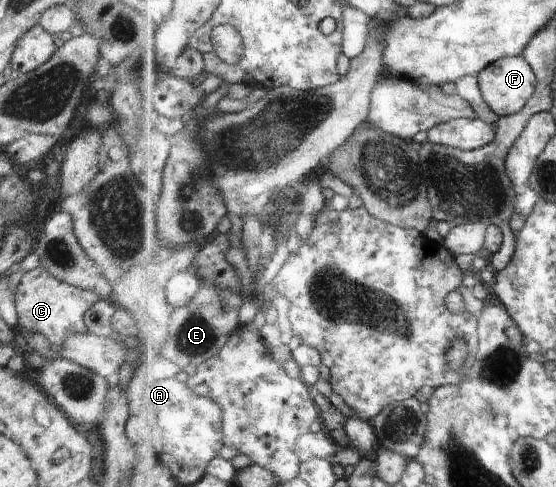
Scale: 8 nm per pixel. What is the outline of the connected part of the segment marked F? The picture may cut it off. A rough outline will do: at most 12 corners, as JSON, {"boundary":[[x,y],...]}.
{"boundary":[[524,55],[498,60],[478,77],[500,117],[523,111],[539,84]]}

